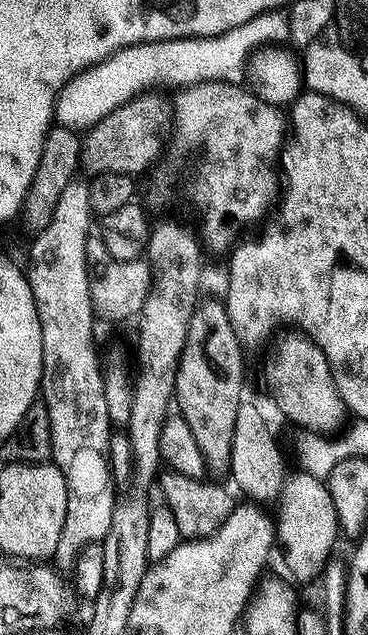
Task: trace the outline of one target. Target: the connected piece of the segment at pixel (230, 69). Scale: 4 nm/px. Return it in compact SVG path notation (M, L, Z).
M236 26L219 36L157 40L151 44L133 44L127 48L121 48L107 60L102 60L91 68L85 68L80 74L76 74L58 91L58 99L54 101L54 120L57 127L70 128L71 131L82 134L92 126L96 126L96 122L112 114L112 110L116 110L122 104L127 104L136 96L143 95L147 90L156 89L154 87L157 84L163 84L164 87L170 88L169 90L187 88L205 80L223 80L229 84L242 84L247 77L246 66L250 53L246 49L246 28L242 26Z

